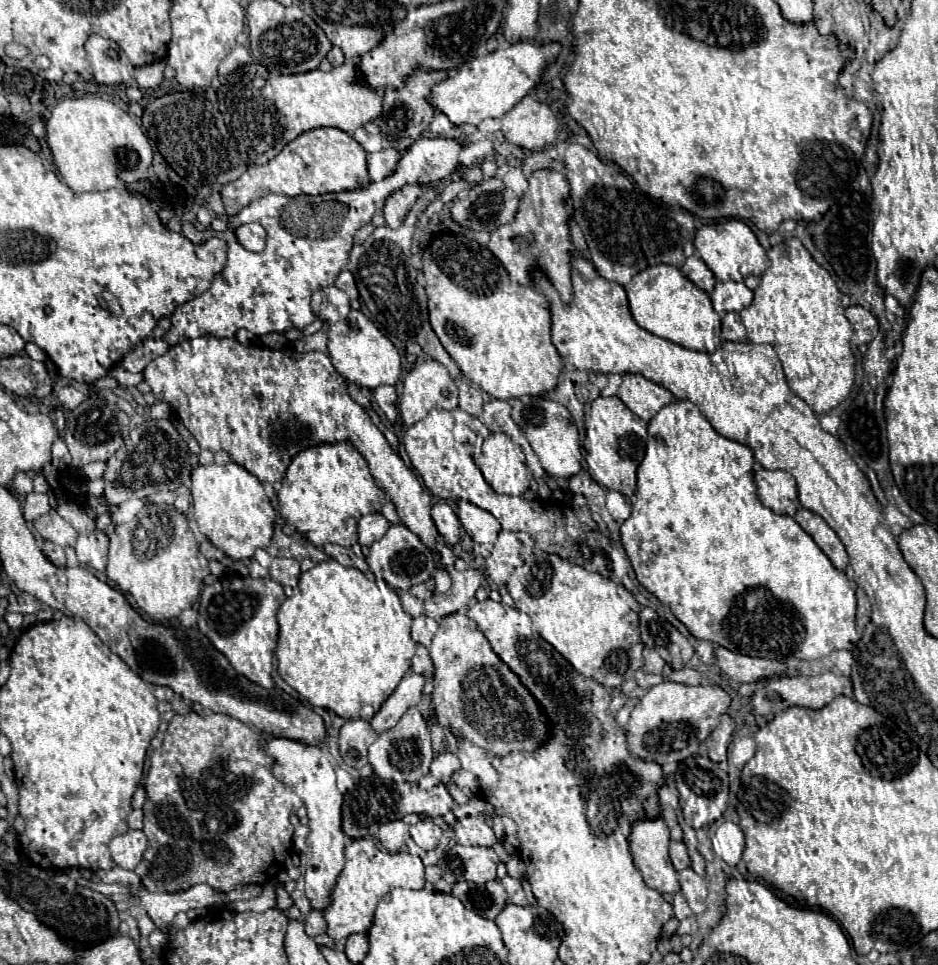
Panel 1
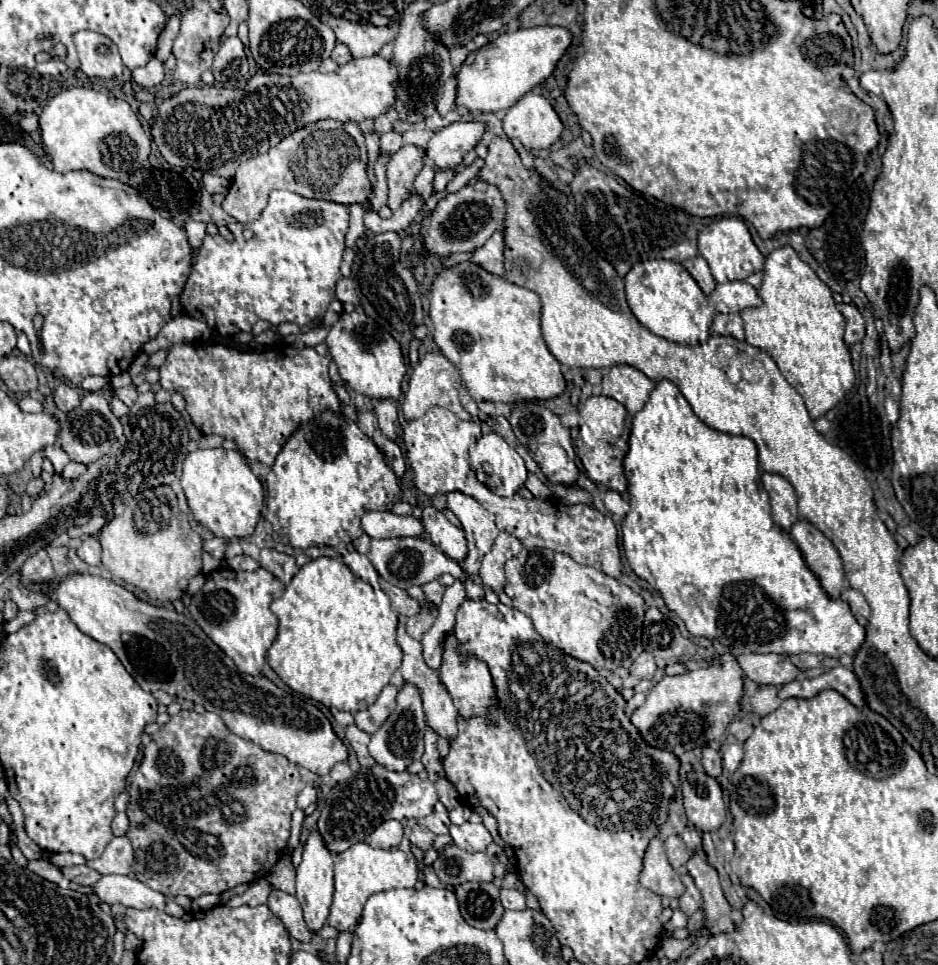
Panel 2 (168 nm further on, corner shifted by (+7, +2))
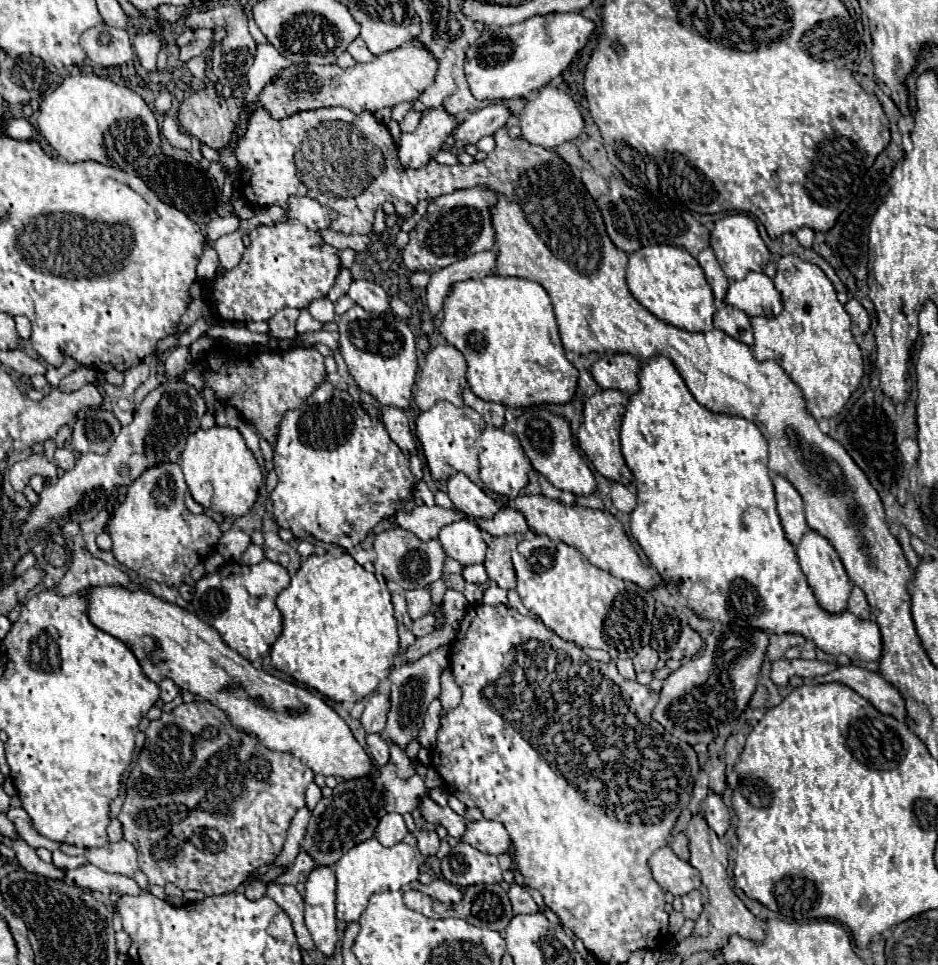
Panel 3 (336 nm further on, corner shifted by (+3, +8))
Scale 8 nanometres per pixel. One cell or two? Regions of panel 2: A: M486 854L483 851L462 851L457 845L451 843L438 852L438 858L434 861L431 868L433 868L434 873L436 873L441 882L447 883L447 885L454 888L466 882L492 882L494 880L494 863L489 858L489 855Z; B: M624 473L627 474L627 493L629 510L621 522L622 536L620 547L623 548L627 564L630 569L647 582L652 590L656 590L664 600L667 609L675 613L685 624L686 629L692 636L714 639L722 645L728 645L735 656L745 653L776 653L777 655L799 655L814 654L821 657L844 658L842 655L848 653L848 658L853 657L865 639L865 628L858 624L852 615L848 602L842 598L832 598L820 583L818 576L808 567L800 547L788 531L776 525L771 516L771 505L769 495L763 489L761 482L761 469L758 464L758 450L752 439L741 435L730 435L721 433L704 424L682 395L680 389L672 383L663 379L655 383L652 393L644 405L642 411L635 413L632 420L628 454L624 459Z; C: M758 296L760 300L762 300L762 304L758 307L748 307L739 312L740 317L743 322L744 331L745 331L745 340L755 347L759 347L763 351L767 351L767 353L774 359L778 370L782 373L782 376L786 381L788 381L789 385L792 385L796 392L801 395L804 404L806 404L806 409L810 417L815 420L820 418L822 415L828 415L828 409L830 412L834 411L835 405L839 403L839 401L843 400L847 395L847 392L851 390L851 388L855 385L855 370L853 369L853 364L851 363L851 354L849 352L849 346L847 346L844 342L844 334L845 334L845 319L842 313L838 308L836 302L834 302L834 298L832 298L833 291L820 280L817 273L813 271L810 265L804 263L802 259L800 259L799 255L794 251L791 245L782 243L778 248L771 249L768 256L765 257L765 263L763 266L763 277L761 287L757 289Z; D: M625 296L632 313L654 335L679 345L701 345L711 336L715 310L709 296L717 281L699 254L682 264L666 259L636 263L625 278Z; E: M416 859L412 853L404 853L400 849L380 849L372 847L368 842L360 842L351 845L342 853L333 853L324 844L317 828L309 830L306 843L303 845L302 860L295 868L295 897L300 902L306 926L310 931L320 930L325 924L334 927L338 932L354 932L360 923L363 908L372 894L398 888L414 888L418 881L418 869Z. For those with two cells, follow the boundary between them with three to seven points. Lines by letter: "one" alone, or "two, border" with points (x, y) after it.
A: one
B: one
C: one
D: two, border (682, 264), (699, 288), (708, 296)
E: two, border (338, 853), (333, 858), (333, 893), (326, 917), (327, 923)

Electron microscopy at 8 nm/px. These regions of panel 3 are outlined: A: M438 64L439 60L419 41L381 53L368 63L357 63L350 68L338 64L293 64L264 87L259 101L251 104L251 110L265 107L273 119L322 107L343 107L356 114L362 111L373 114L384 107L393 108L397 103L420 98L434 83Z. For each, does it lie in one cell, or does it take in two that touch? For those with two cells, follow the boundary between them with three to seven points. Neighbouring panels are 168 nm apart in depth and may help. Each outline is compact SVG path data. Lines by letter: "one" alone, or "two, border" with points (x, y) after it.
A: one

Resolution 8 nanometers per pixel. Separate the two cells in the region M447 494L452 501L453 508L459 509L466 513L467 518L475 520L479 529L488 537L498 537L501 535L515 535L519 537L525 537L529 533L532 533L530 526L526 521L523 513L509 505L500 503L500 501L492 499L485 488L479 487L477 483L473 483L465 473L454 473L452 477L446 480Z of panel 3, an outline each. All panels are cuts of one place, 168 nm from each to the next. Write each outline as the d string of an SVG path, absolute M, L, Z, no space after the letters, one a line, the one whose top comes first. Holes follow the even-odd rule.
M454 473L446 480L447 494L452 501L453 508L466 513L467 518L490 519L500 509L500 501L492 499L485 488L473 483L465 473Z
M504 503L500 504L498 513L490 519L475 519L479 529L488 537L515 535L525 537L532 533L523 513Z

